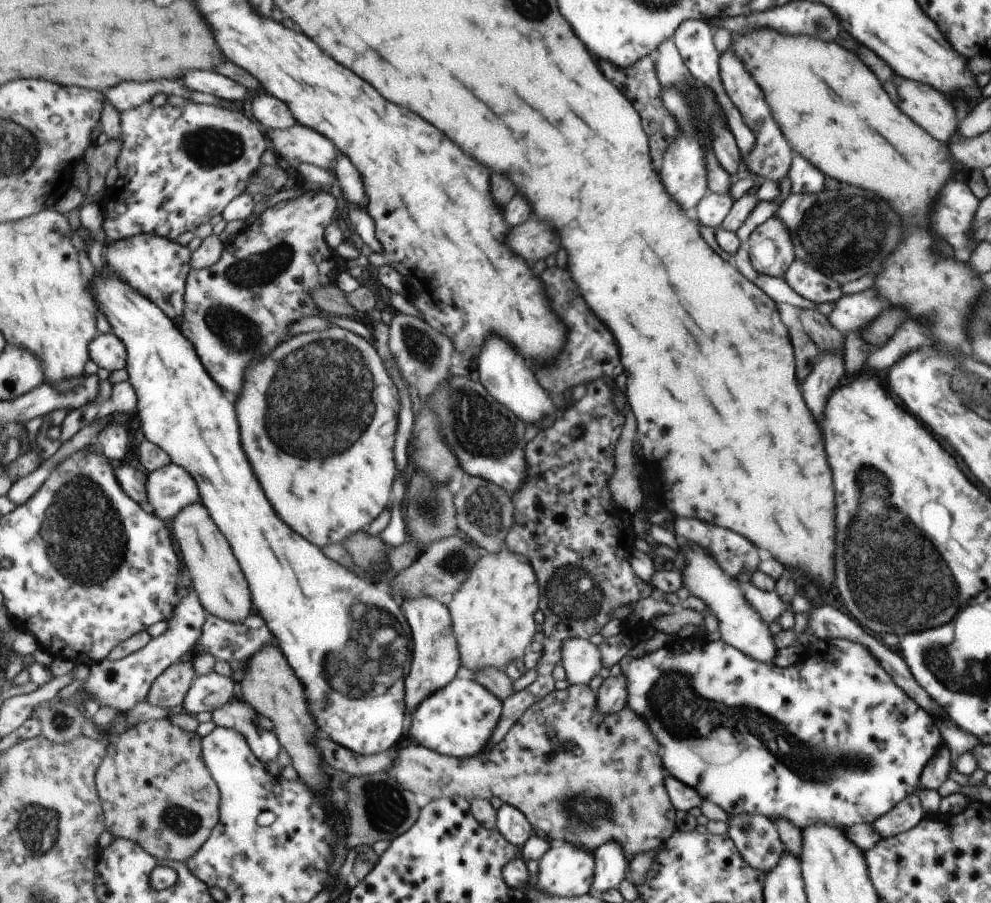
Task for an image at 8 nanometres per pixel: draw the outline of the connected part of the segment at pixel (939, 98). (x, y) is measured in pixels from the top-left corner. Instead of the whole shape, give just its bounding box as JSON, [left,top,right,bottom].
[896,79,960,144]

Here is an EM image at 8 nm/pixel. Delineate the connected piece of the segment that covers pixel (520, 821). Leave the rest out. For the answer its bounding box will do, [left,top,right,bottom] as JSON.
[495,804,533,848]

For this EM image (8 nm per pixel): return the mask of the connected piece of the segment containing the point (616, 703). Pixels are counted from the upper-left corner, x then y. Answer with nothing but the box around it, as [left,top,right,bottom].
[595,673,627,714]

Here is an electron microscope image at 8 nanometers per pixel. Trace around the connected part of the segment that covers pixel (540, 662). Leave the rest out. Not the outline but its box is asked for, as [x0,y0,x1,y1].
[482,377,652,752]

